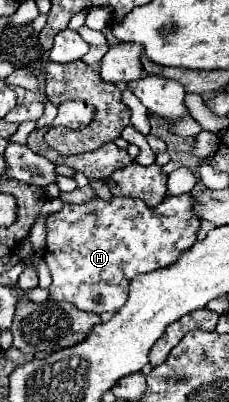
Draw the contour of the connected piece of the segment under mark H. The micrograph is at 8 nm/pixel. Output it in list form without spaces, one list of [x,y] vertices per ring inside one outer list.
[[[189,192],[181,196],[165,196],[165,200],[155,208],[149,208],[143,200],[135,198],[113,198],[111,202],[97,198],[85,204],[65,204],[61,212],[47,218],[45,262],[53,276],[53,284],[49,288],[51,300],[65,300],[75,304],[79,310],[95,314],[117,312],[127,302],[129,282],[137,274],[167,268],[175,264],[183,252],[191,250],[197,230],[201,228],[201,220],[195,214],[193,204],[195,198]]]

